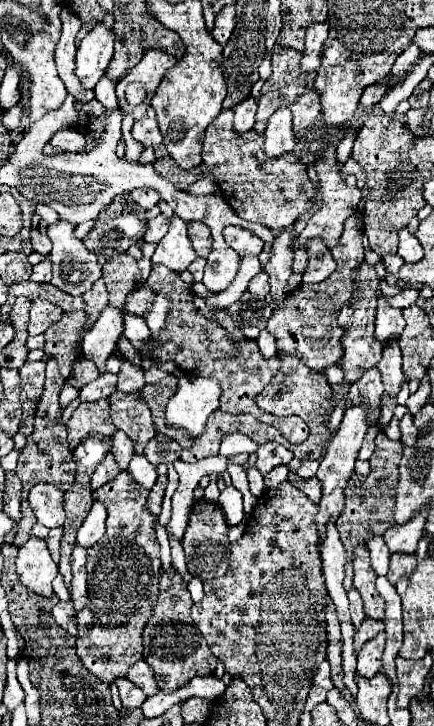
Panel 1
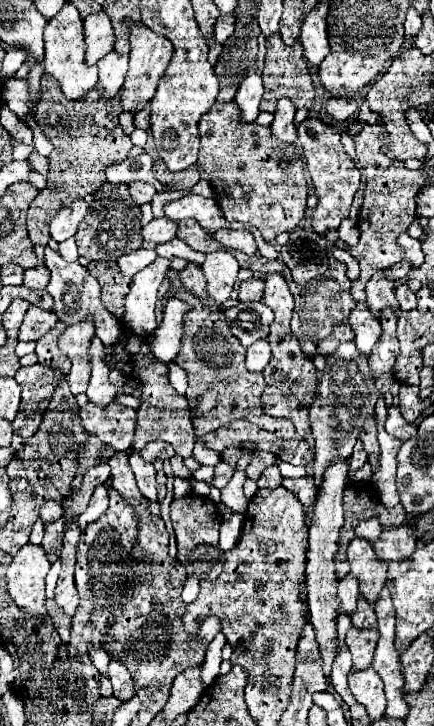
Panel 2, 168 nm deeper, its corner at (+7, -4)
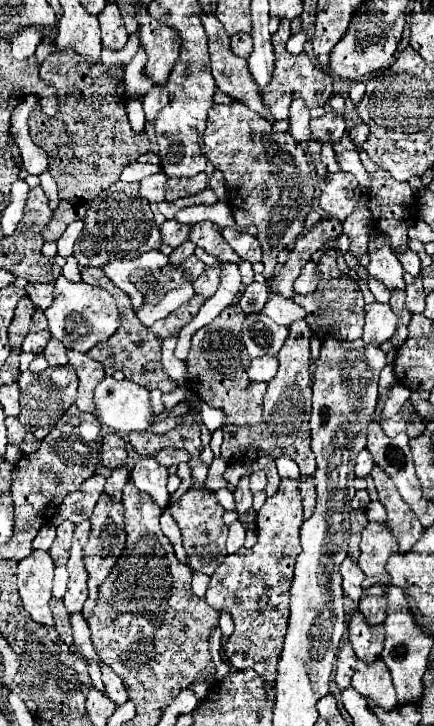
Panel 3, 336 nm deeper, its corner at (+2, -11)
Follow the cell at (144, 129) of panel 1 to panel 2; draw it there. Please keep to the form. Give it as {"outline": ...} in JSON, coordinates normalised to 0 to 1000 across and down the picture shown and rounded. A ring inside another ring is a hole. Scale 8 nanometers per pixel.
{"outline":[[[341,143],[309,157],[309,174],[346,179],[346,146]]]}

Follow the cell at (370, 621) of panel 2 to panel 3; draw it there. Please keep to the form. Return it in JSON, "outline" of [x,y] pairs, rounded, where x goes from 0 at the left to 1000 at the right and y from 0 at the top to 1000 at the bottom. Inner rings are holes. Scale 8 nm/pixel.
{"outline":[[[850,809],[836,814],[832,828],[827,828],[827,842],[836,844],[841,855],[864,864],[878,861],[887,853],[887,833],[892,833],[892,822],[887,822],[887,809]]]}

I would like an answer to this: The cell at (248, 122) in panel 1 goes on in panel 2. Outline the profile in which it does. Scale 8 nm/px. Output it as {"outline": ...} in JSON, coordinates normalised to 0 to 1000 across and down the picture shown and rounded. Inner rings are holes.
{"outline":[[[590,88],[576,91],[576,99],[567,102],[567,110],[553,116],[539,140],[553,146],[558,152],[558,168],[585,168],[590,160],[599,157],[594,143],[604,138],[608,129],[608,113],[604,113],[604,102],[594,99]]]}

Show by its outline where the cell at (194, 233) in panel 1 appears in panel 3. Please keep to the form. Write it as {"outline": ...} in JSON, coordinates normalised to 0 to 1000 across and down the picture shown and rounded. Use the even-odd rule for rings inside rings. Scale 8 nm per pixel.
{"outline":[[[454,307],[440,313],[435,332],[445,332],[454,340],[472,343],[482,351],[491,351],[500,360],[528,360],[551,362],[555,354],[523,337],[523,332],[509,326],[509,318],[491,307]]]}

